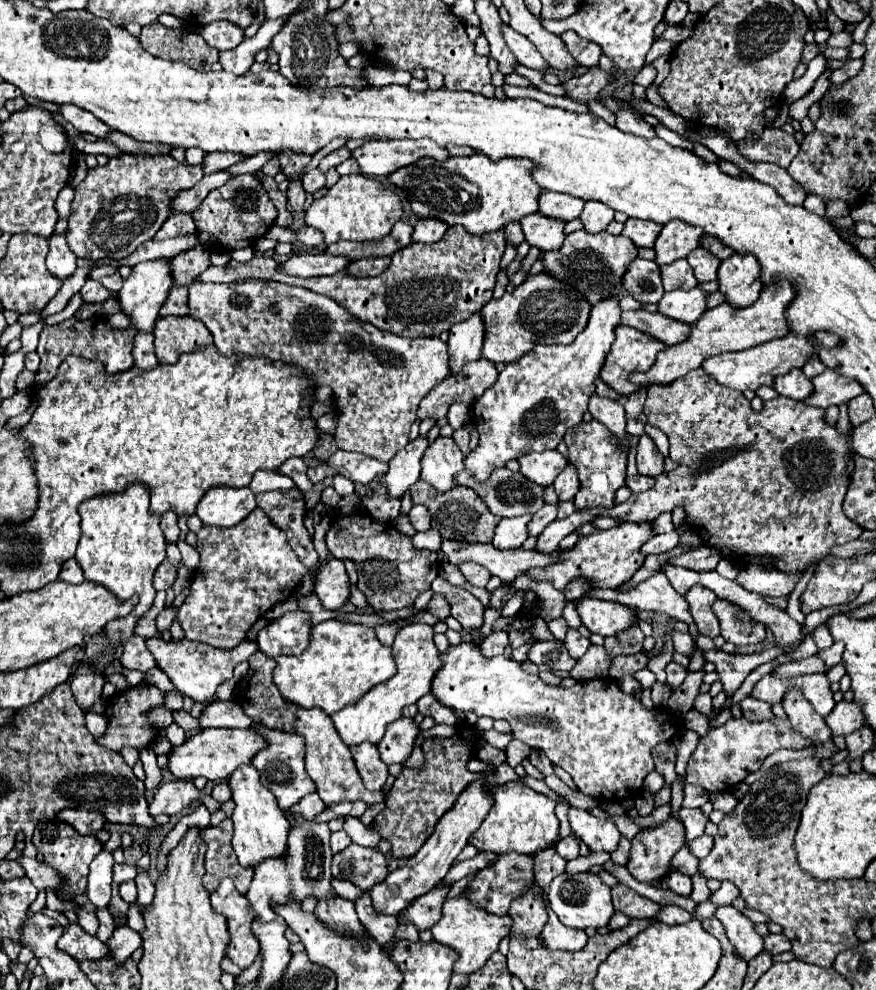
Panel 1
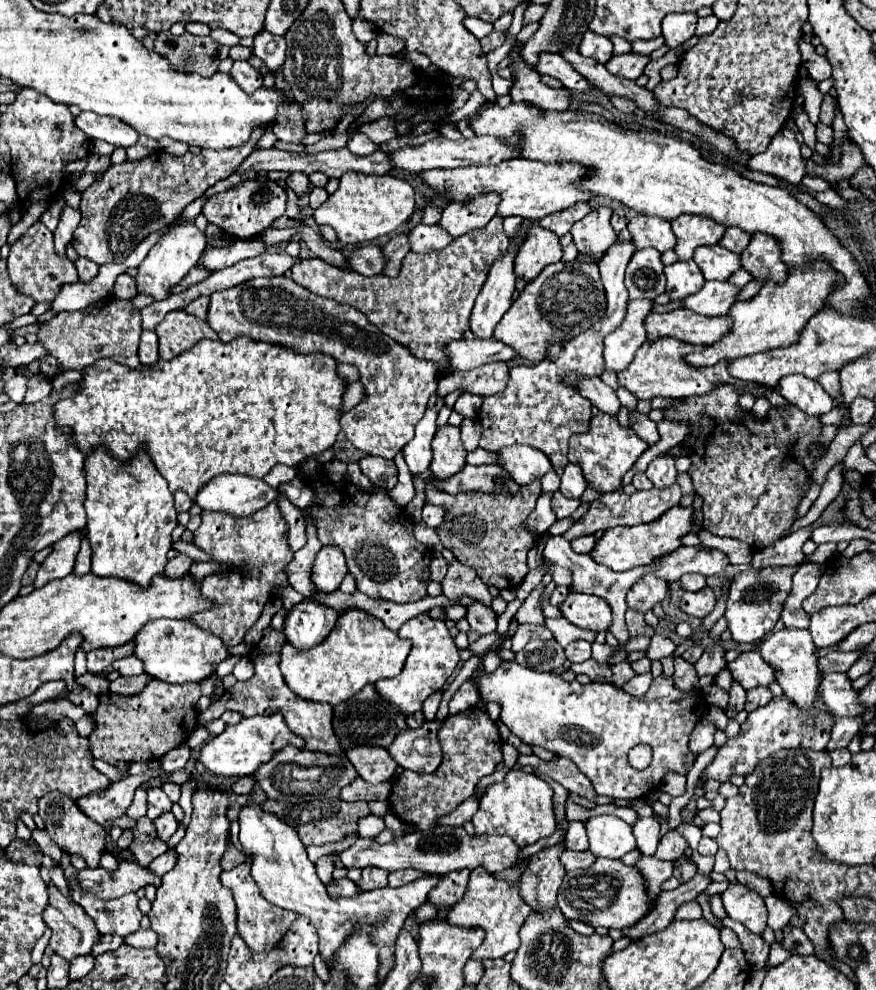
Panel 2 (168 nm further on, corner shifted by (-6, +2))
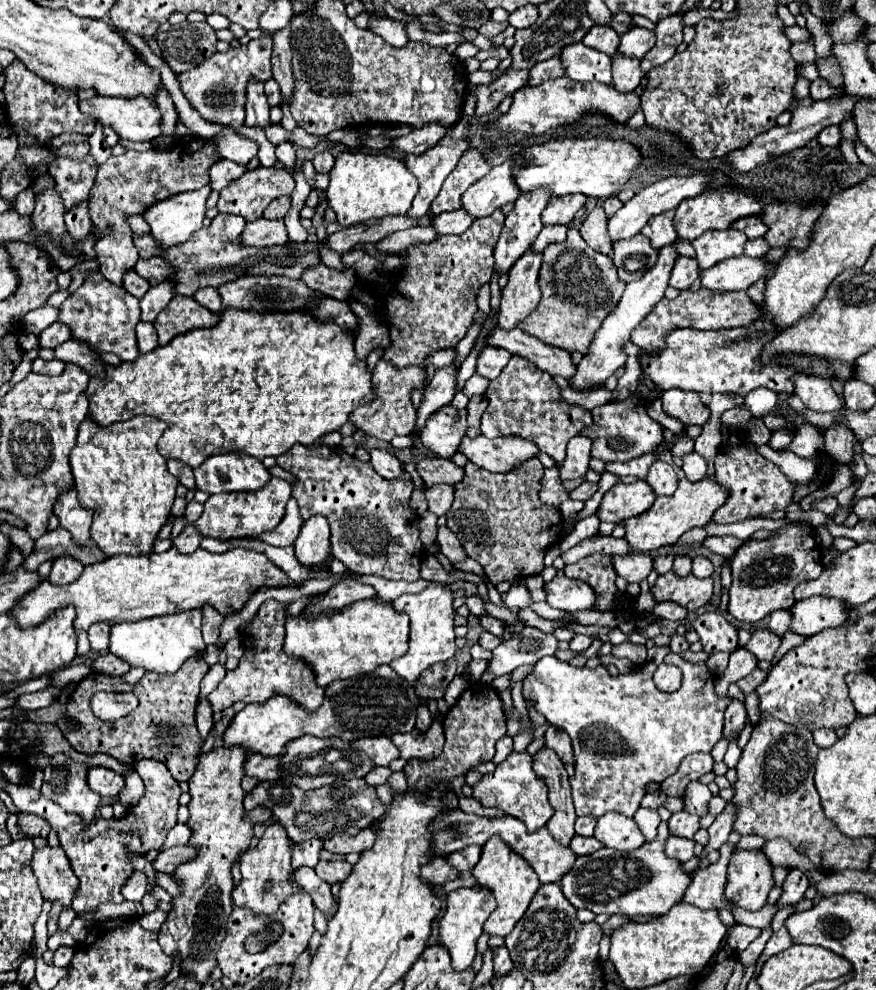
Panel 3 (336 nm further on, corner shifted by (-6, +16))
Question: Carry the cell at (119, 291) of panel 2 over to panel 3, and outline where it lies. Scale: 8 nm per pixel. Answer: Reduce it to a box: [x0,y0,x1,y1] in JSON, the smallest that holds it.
[124,270,150,298]

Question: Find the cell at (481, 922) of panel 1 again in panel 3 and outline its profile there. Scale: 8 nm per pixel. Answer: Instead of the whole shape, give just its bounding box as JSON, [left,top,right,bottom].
[472,836,540,936]

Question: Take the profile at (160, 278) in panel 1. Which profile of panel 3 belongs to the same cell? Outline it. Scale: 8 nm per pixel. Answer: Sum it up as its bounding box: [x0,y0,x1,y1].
[142,184,212,248]

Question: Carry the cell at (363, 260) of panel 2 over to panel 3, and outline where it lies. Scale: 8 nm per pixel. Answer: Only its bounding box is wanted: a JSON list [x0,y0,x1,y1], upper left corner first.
[378,226,438,252]

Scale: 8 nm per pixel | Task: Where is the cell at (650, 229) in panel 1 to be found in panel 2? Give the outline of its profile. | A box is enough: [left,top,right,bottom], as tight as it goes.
[628,214,676,252]

